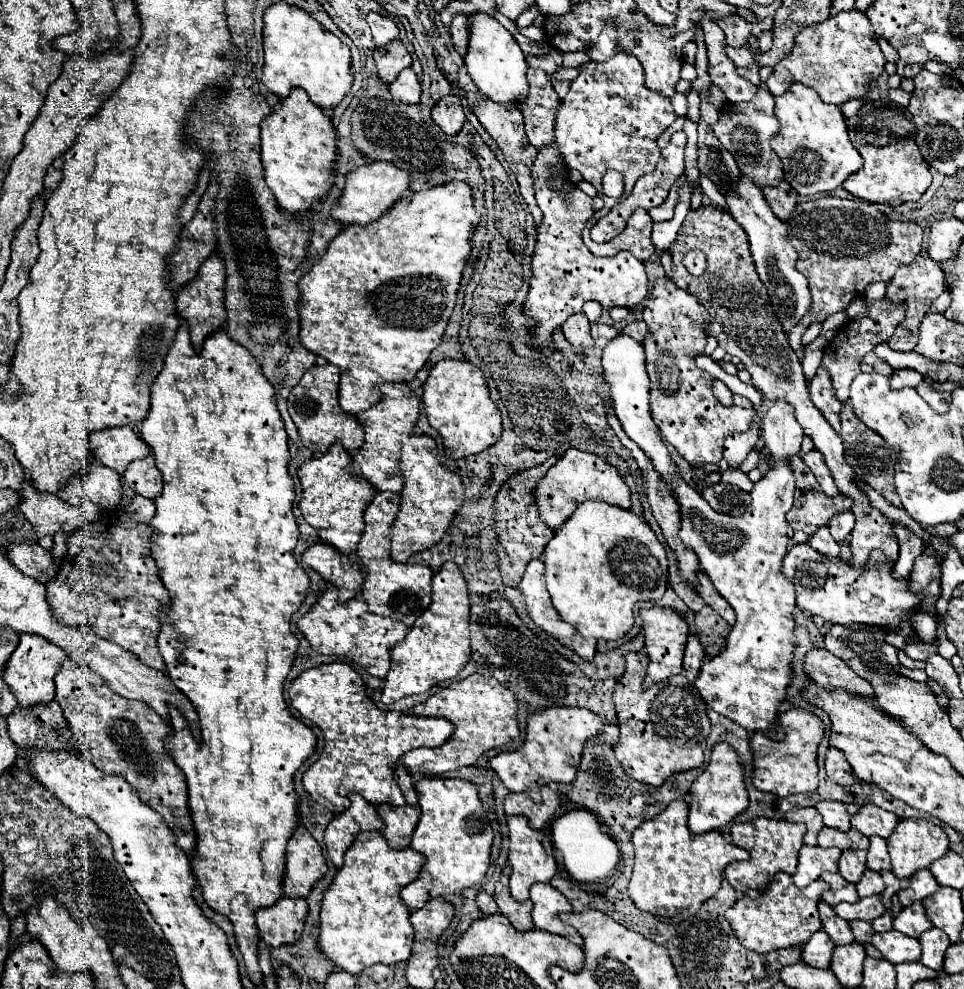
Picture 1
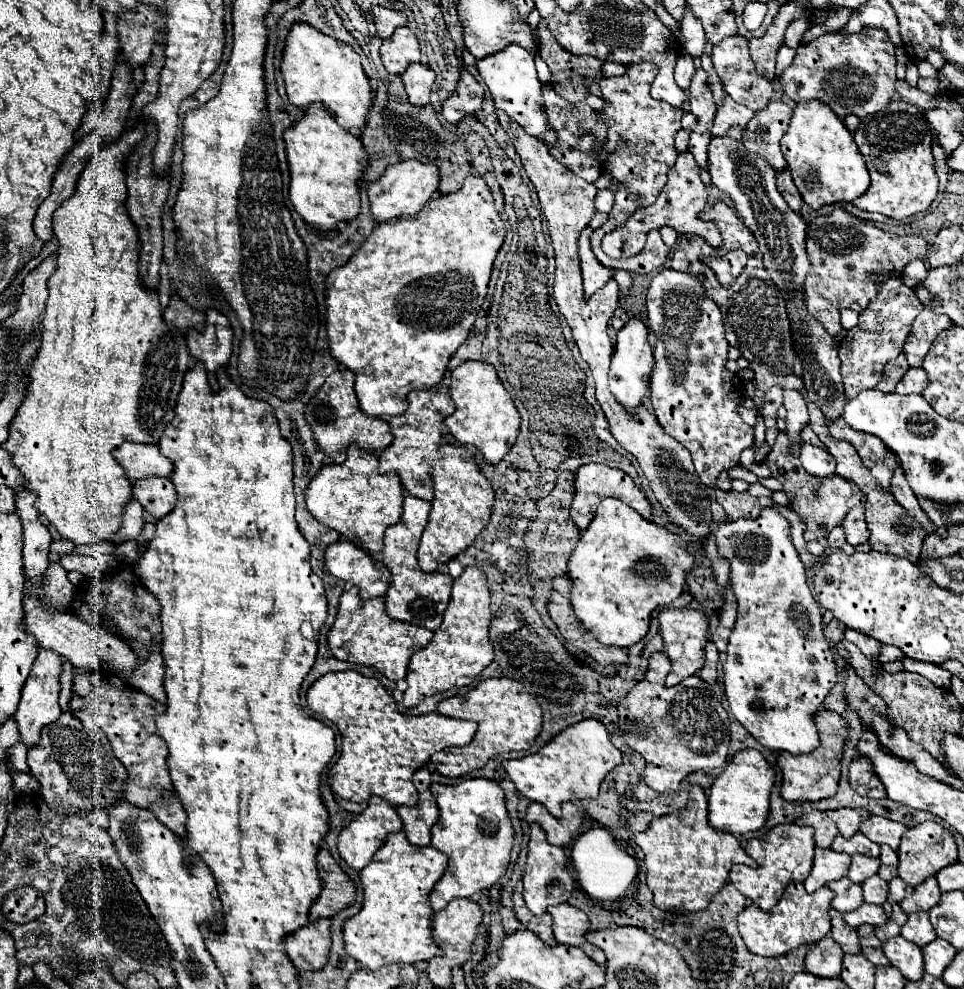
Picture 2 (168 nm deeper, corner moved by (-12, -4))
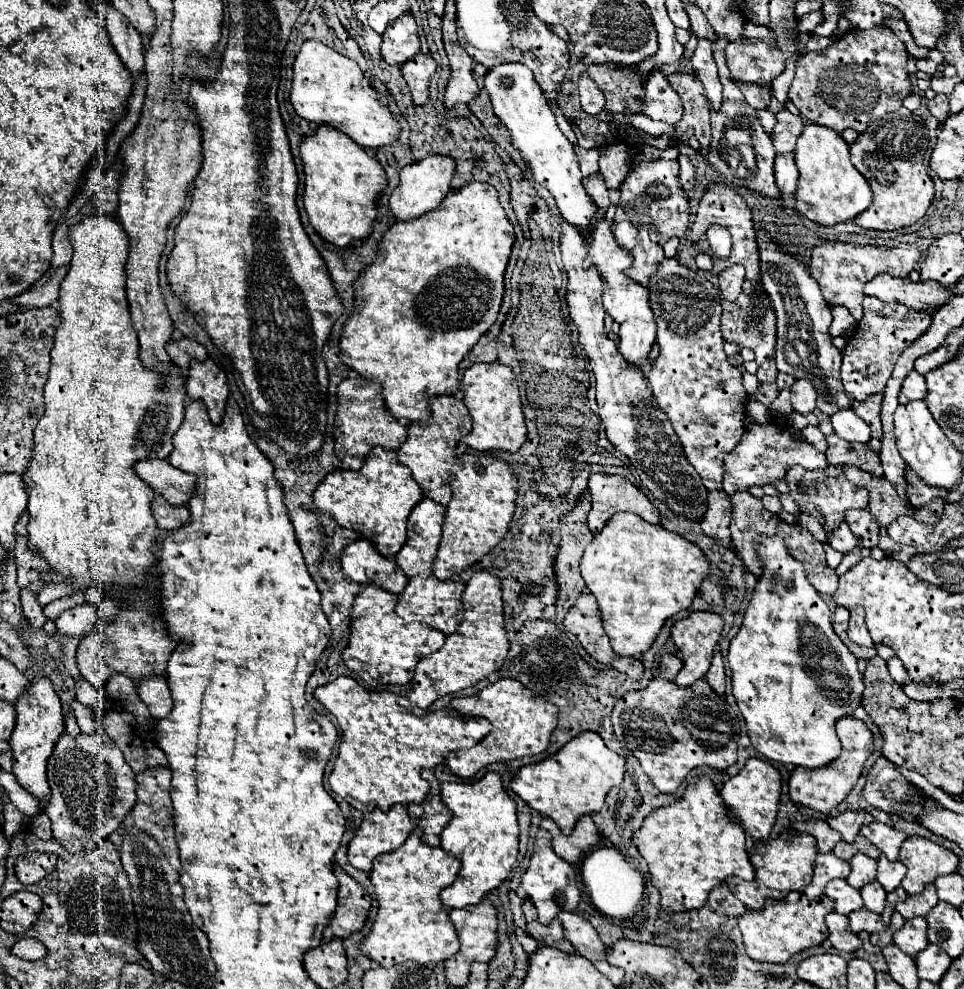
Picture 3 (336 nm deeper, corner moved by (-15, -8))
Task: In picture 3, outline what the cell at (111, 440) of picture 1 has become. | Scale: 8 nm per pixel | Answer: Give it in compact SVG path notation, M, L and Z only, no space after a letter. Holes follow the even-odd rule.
M167 459L139 461L135 473L171 505L187 505L191 493L195 493L195 475L175 469Z

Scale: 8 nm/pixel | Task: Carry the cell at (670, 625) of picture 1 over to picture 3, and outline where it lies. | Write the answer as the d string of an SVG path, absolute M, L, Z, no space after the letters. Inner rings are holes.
M695 611L673 625L671 637L679 647L679 655L685 663L677 675L679 687L693 685L697 679L705 677L723 625L723 617L711 611Z

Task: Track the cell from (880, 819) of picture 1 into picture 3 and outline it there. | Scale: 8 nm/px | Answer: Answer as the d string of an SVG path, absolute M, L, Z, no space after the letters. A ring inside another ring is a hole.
M879 821L863 825L861 827L861 835L867 837L891 861L897 861L901 843L907 839L905 833L901 833L901 831L897 831L897 829L889 827L889 825L883 825Z

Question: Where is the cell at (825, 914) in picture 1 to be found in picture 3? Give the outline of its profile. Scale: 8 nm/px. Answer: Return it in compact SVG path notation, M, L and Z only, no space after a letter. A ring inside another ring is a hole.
M831 911L825 917L827 929L829 929L829 941L833 949L845 951L845 953L855 953L861 947L861 939L849 929L849 919L845 915L839 915Z

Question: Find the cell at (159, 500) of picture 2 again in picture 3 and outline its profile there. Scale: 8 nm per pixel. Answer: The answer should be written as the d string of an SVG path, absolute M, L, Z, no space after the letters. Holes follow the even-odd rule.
M157 497L153 501L153 515L161 529L175 531L189 523L189 509L187 507L173 507L163 497Z

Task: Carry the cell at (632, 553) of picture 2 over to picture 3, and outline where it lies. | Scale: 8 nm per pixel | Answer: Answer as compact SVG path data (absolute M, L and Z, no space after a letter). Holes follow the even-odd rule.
M615 513L613 519L607 521L603 531L589 543L581 559L581 575L587 583L587 589L599 603L603 627L607 637L611 639L613 651L617 655L635 659L641 659L641 655L653 645L669 617L691 607L691 601L697 595L701 581L707 577L707 571L709 561L697 545L677 533L669 533L661 525L643 521L635 513Z

